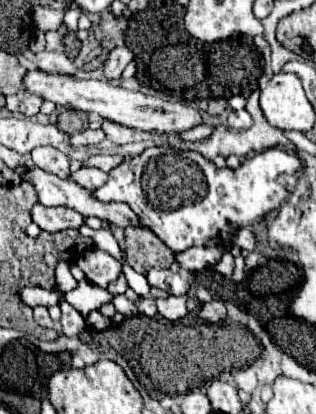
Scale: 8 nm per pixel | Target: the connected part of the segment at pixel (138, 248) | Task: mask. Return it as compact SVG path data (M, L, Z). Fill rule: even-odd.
M144 226L126 228L126 262L140 274L152 268L168 268L174 252Z

